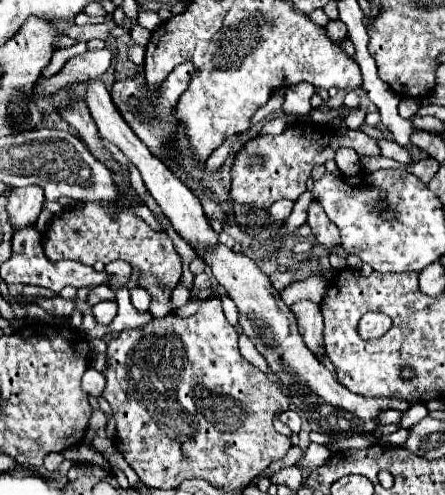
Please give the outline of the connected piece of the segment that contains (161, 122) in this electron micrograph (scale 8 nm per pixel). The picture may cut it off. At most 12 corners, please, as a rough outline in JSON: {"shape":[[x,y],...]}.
{"shape":[[178,65],[162,89],[142,73],[114,83],[112,101],[148,149],[166,161],[174,107],[196,67]]}

